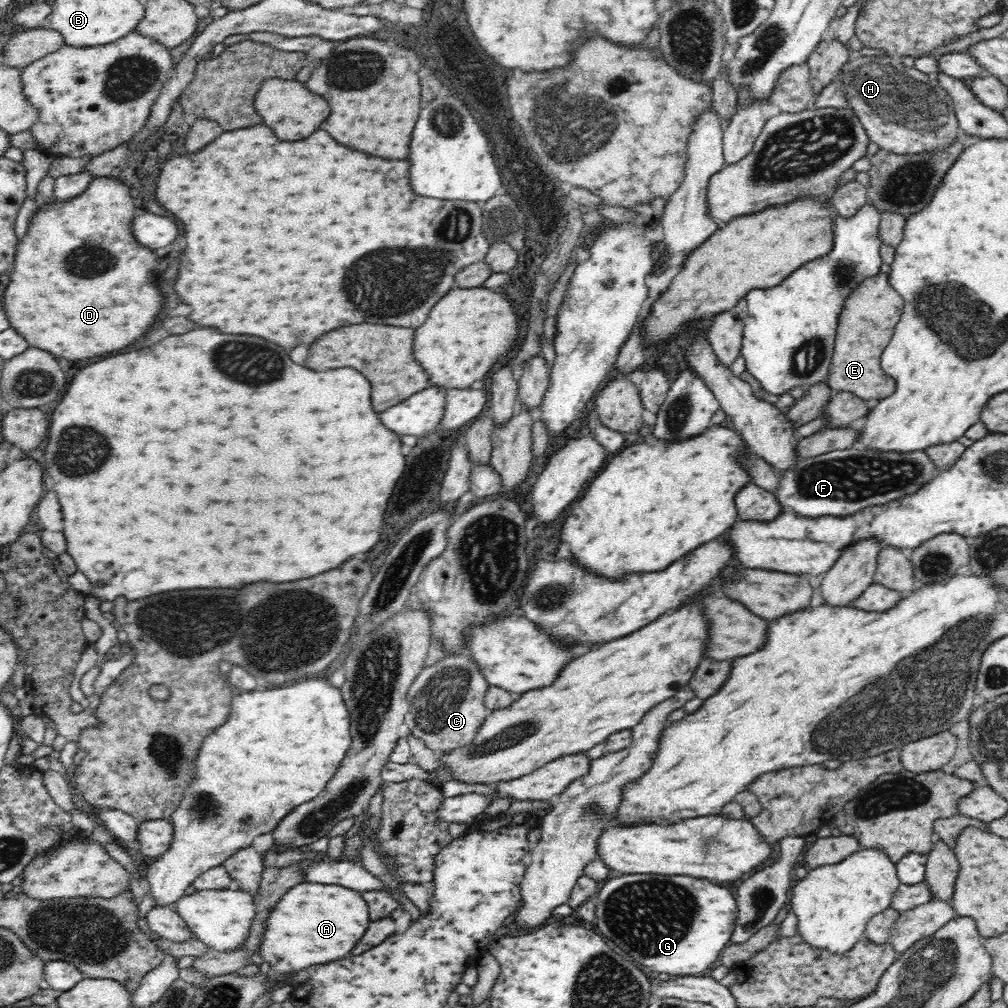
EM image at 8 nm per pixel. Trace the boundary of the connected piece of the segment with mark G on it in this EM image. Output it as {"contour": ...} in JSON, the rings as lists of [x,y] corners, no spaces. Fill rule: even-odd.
{"contour":[[[623,875],[608,879],[593,899],[597,916],[594,925],[598,932],[610,938],[638,964],[654,972],[674,974],[674,977],[694,976],[710,969],[731,940],[739,911],[736,897],[728,888],[682,875]]]}

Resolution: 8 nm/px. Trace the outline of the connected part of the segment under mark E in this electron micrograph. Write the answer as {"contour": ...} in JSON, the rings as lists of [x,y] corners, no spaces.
{"contour":[[[881,273],[864,280],[864,284],[860,284],[852,296],[848,296],[836,328],[836,348],[828,378],[830,388],[851,392],[865,401],[884,400],[884,396],[894,392],[896,382],[882,372],[880,354],[894,334],[902,306],[904,302],[888,282],[888,275]]]}

